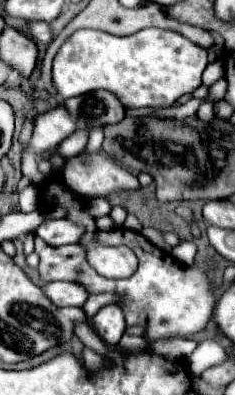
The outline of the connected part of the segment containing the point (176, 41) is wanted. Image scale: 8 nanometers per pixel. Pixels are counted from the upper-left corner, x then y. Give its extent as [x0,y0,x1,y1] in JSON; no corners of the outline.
[53,29,207,107]

